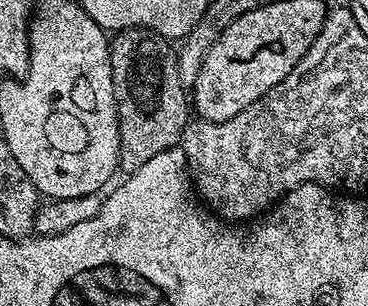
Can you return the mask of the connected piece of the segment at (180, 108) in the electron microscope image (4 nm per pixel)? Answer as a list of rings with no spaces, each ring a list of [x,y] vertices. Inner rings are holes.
[[[128,27],[125,31],[115,32],[111,36],[110,65],[114,81],[114,101],[120,130],[119,170],[131,173],[142,169],[150,157],[158,157],[166,149],[177,146],[184,135],[184,129],[190,122],[190,99],[186,88],[178,77],[177,52],[173,44],[161,35],[148,31],[145,27]]]

